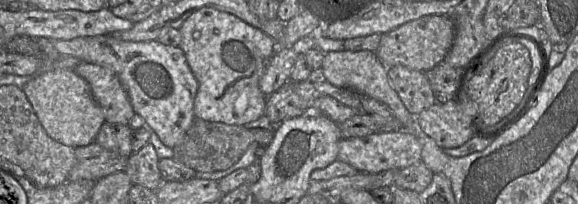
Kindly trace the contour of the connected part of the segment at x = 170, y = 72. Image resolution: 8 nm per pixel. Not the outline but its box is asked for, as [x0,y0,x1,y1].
[51,35,198,149]

